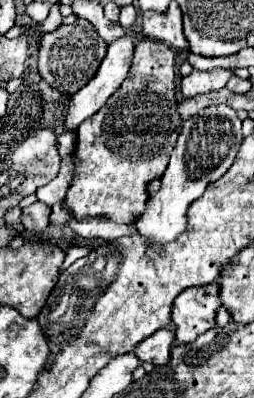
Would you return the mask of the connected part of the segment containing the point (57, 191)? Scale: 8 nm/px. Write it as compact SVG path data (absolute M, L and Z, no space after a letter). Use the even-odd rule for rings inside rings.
M65 156L63 162L61 162L61 170L59 170L59 176L53 178L47 186L43 188L37 188L35 196L37 200L41 200L43 204L47 206L53 206L53 204L59 204L65 200L65 194L69 190L69 182L73 180L73 156Z

